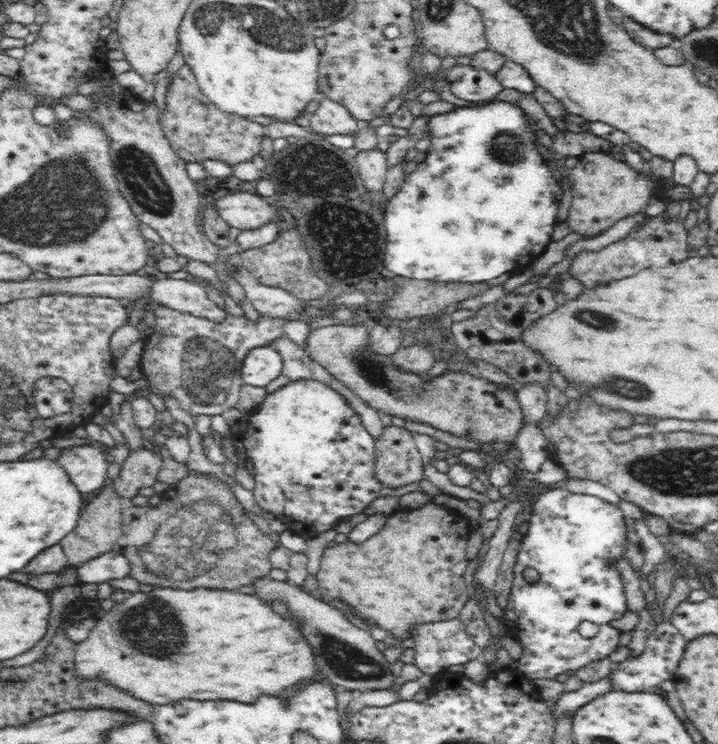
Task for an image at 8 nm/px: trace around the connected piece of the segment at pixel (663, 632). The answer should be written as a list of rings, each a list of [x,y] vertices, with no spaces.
[[[670,621],[658,622],[654,632],[648,636],[643,651],[636,657],[629,656],[627,659],[615,663],[611,671],[611,681],[614,690],[638,692],[657,691],[658,685],[670,680],[678,670],[678,664],[686,650],[687,641]]]

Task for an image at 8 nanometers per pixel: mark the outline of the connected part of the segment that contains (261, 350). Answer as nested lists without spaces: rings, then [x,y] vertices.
[[[269,345],[252,349],[241,370],[244,383],[250,386],[265,388],[272,380],[282,375],[284,361],[282,357]]]

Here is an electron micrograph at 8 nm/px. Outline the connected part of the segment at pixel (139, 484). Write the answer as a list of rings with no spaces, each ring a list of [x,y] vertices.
[[[143,446],[130,451],[115,478],[116,491],[128,504],[142,488],[157,487],[157,474],[162,468],[163,456],[160,447],[156,447],[154,452]]]

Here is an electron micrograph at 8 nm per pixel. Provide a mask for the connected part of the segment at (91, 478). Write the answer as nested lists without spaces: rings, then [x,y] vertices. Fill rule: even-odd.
[[[73,446],[62,449],[56,460],[66,471],[68,479],[82,494],[92,496],[102,489],[108,472],[108,462],[100,449],[90,446]]]

